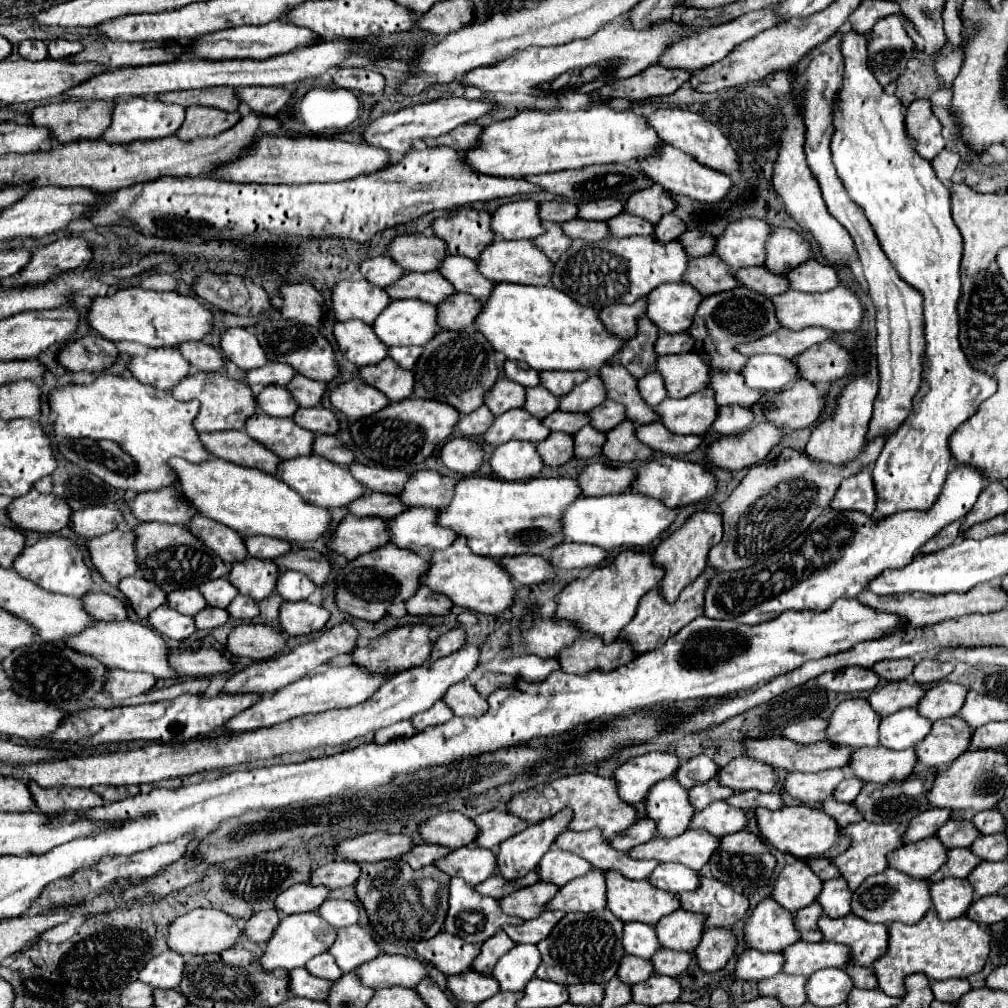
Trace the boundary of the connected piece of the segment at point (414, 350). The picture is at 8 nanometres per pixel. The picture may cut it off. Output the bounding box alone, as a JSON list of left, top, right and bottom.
[388,347,422,369]

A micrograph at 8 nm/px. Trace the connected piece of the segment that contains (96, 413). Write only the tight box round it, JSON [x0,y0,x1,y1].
[48,373,210,491]

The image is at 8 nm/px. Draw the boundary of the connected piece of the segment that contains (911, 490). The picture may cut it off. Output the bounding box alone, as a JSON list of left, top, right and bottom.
[830,33,996,519]

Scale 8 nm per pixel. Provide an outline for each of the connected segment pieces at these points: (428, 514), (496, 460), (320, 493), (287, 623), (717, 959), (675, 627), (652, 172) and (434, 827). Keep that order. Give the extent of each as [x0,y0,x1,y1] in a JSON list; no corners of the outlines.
[[388,507,456,557],[490,441,542,481],[274,455,366,509],[280,601,330,637],[692,929,736,971],[620,565,714,653],[638,145,732,203],[418,811,478,849]]

